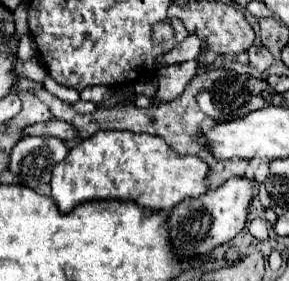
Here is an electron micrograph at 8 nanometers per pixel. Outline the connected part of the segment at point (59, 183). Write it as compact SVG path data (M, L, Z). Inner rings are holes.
M98 131L98 133L94 133L92 137L84 139L80 147L72 149L72 151L68 153L68 157L52 169L52 181L50 181L50 185L52 185L52 199L56 201L60 213L70 213L74 207L78 207L78 205L82 205L82 203L100 201L100 199L106 199L106 201L108 201L108 199L116 199L116 201L124 201L124 203L132 201L132 203L136 203L136 205L140 205L140 207L144 207L144 209L148 209L148 211L170 211L170 209L172 209L174 205L178 205L182 199L186 199L186 197L200 197L202 193L206 193L206 185L204 185L206 173L208 173L208 165L206 165L200 157L180 157L180 155L176 155L160 137L146 135L146 133L130 133L130 131Z

